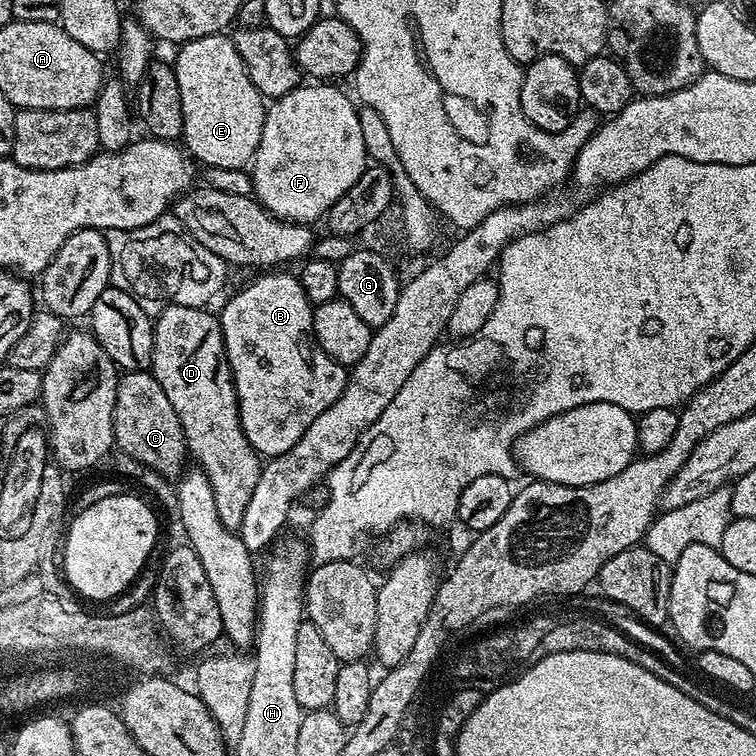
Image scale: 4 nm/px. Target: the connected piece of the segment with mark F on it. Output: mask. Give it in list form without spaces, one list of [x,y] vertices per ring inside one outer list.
[[[308,82],[303,86],[298,86],[294,90],[290,90],[284,96],[275,97],[267,105],[264,113],[264,125],[262,126],[262,138],[260,145],[256,151],[256,155],[250,165],[250,173],[252,178],[252,191],[255,199],[259,201],[261,207],[265,208],[269,214],[276,216],[277,219],[283,221],[292,221],[296,224],[311,225],[312,220],[327,217],[329,210],[334,206],[334,202],[338,202],[338,198],[342,198],[350,190],[350,186],[354,186],[354,182],[358,182],[358,178],[362,178],[365,168],[369,167],[370,159],[367,154],[366,145],[362,142],[361,123],[357,112],[357,105],[354,103],[353,97],[343,92],[342,89],[336,88],[332,82]]]

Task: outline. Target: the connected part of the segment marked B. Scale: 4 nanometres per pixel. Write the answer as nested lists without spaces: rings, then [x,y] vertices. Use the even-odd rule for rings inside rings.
[[[268,270],[257,280],[252,280],[241,292],[236,292],[218,312],[224,353],[232,371],[232,381],[236,387],[236,405],[240,411],[242,430],[250,446],[259,452],[261,457],[271,458],[286,454],[306,434],[310,422],[322,414],[342,394],[348,381],[345,365],[334,362],[321,350],[312,335],[313,304],[306,298],[300,285],[299,275],[286,270]]]

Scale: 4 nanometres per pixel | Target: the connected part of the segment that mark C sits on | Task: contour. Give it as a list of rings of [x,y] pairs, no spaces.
[[[151,371],[124,372],[119,377],[114,402],[114,444],[124,455],[134,458],[159,476],[176,478],[185,471],[184,431],[178,422],[178,414],[174,414],[174,406],[170,406],[170,398],[166,398]]]

